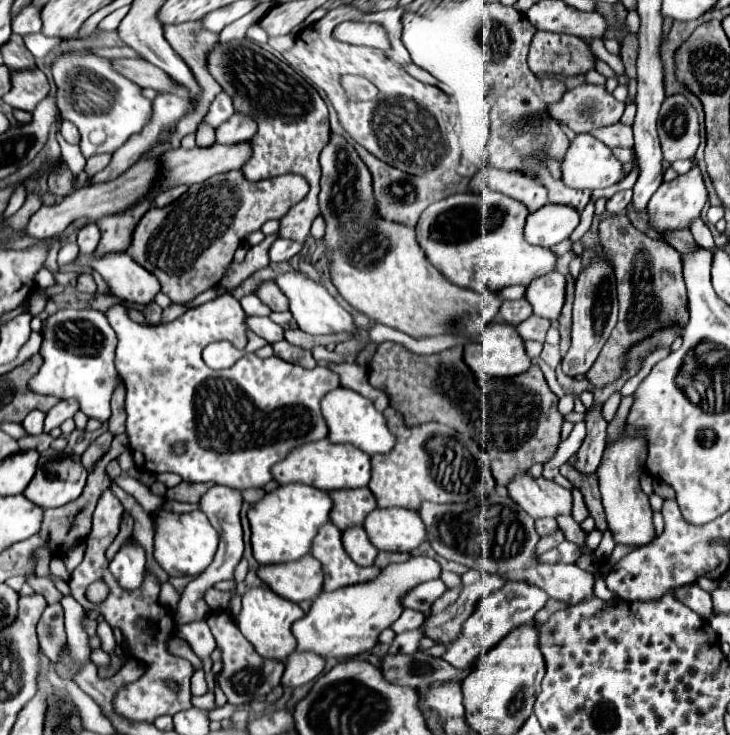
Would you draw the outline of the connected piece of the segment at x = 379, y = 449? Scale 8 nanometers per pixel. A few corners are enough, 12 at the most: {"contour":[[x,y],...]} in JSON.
{"contour":[[349,388],[321,400],[329,440],[387,454],[383,412]]}

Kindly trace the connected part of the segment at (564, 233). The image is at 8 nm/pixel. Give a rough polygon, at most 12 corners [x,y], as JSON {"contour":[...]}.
{"contour":[[567,204],[529,214],[525,238],[555,246],[569,238],[581,214]]}

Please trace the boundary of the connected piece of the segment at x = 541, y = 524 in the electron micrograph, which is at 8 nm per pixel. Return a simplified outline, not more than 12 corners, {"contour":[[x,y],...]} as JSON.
{"contour":[[555,518],[535,522],[539,536],[549,536],[559,530]]}

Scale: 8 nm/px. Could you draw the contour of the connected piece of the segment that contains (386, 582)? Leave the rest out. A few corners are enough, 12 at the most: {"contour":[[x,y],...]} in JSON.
{"contour":[[411,556],[373,582],[321,592],[293,624],[295,652],[347,660],[401,616],[401,594],[437,578]]}

